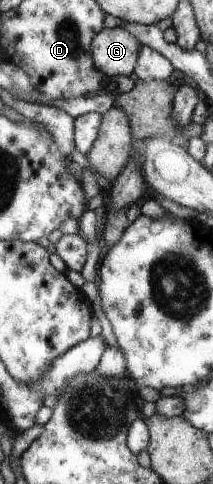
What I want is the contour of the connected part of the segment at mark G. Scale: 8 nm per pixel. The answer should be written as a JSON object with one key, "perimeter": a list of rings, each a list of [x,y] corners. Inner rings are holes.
{"perimeter":[[[106,27],[93,39],[91,52],[97,68],[115,80],[118,74],[129,77],[136,71],[142,47],[141,41],[128,29]]]}

